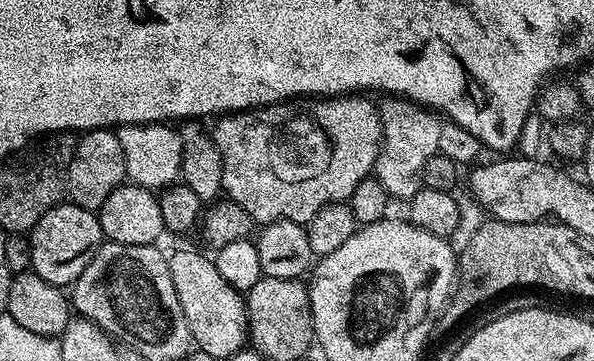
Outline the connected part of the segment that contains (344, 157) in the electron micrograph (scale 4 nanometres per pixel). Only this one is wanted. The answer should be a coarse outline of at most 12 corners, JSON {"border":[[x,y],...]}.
{"border":[[365,94],[216,117],[222,193],[306,225],[370,179]]}

